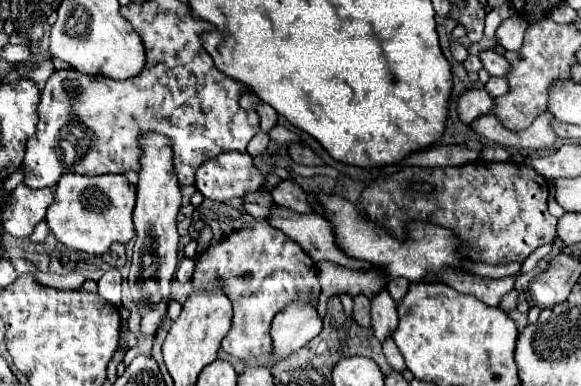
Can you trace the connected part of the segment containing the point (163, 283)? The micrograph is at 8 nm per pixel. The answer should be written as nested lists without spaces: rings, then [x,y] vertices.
[[[146,134],[142,140],[142,168],[138,182],[138,196],[134,206],[134,226],[136,226],[136,246],[132,258],[132,270],[138,270],[136,284],[140,286],[140,298],[136,308],[140,310],[140,332],[144,336],[156,336],[166,318],[170,284],[178,264],[178,232],[176,214],[180,208],[180,186],[170,160],[170,140],[160,134]]]

